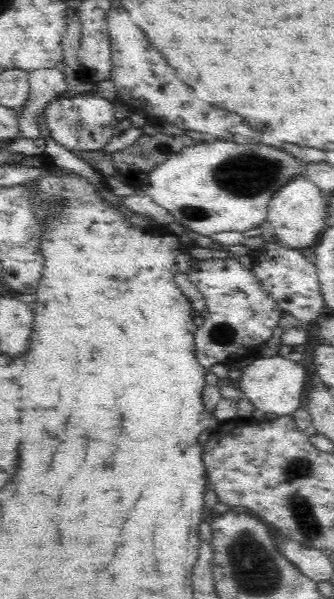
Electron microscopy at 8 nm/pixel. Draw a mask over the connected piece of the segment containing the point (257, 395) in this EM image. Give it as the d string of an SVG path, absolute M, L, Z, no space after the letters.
M274 355L255 359L252 364L242 369L238 389L245 393L251 404L268 415L291 416L292 412L299 409L303 402L305 380L307 380L307 371L301 364Z

